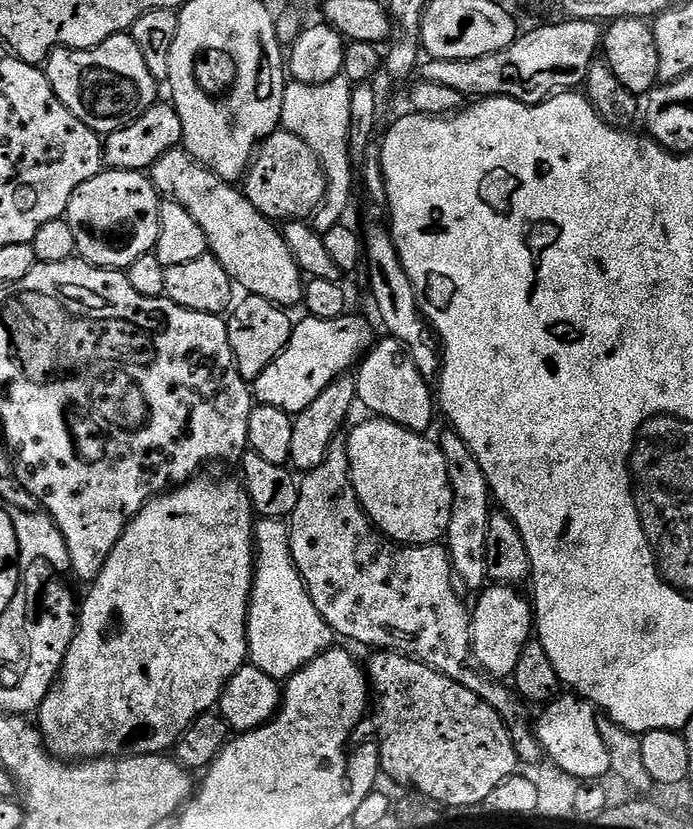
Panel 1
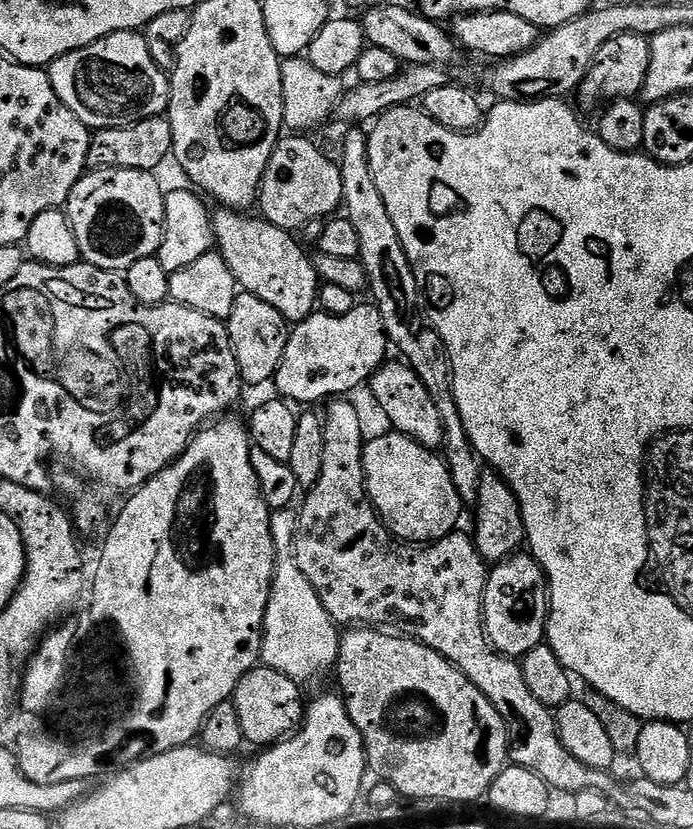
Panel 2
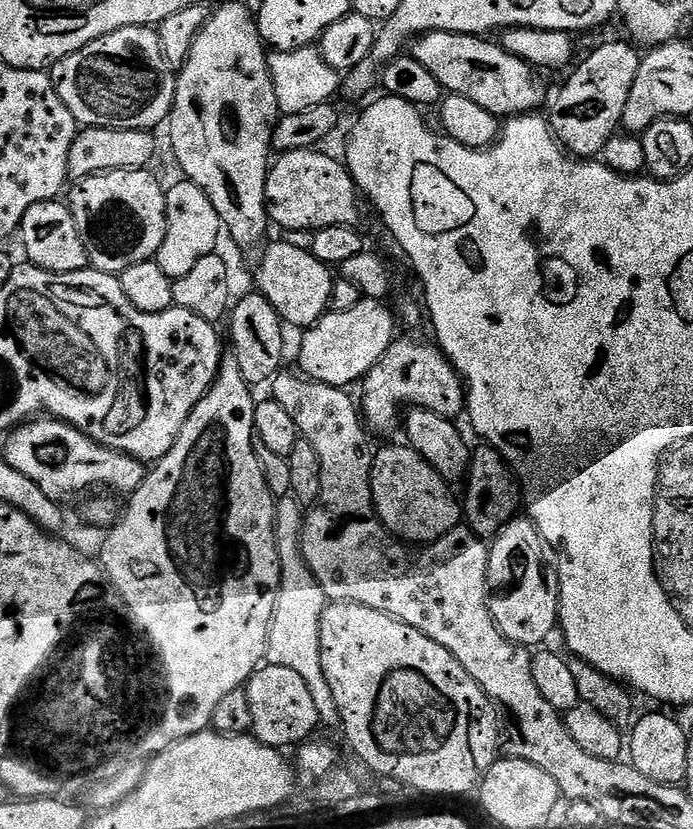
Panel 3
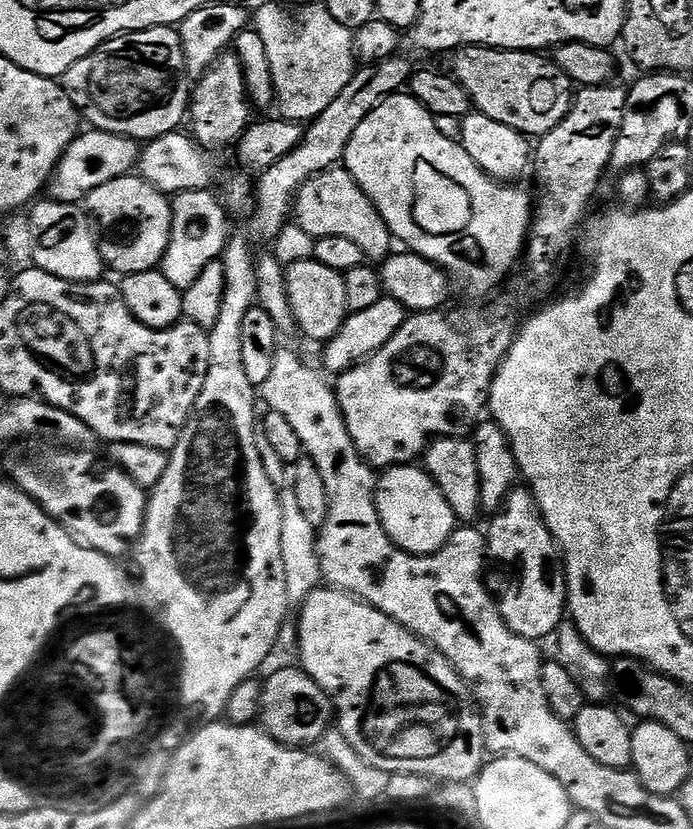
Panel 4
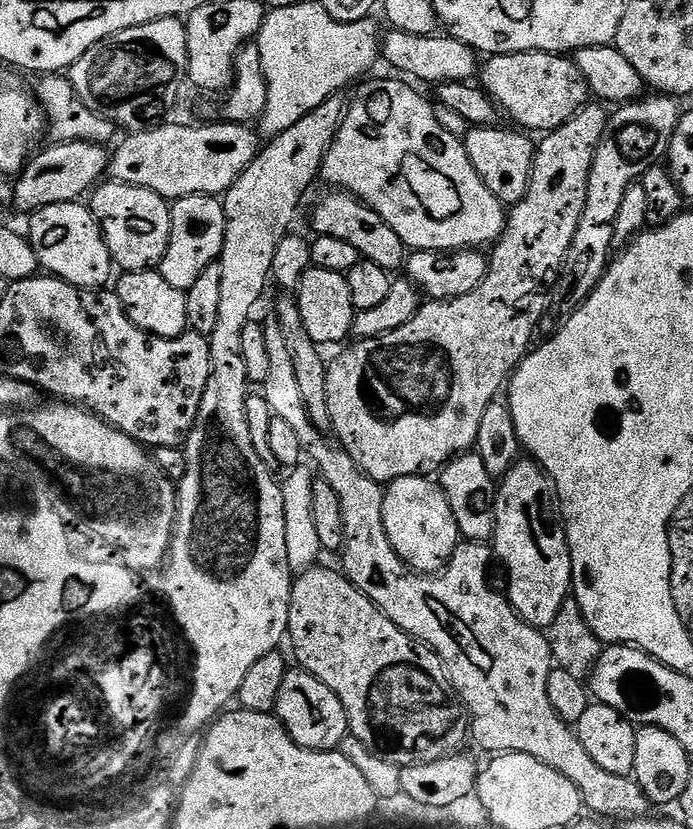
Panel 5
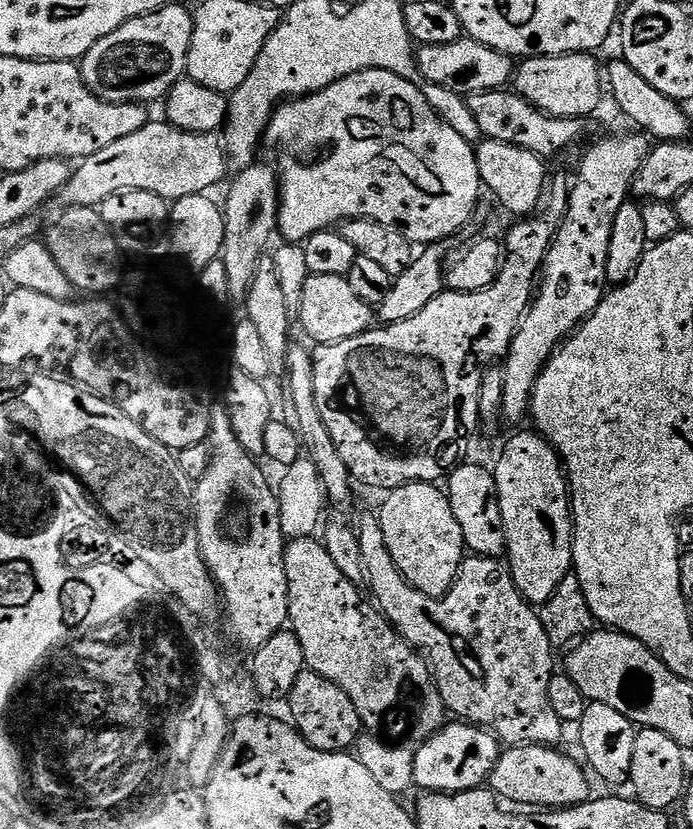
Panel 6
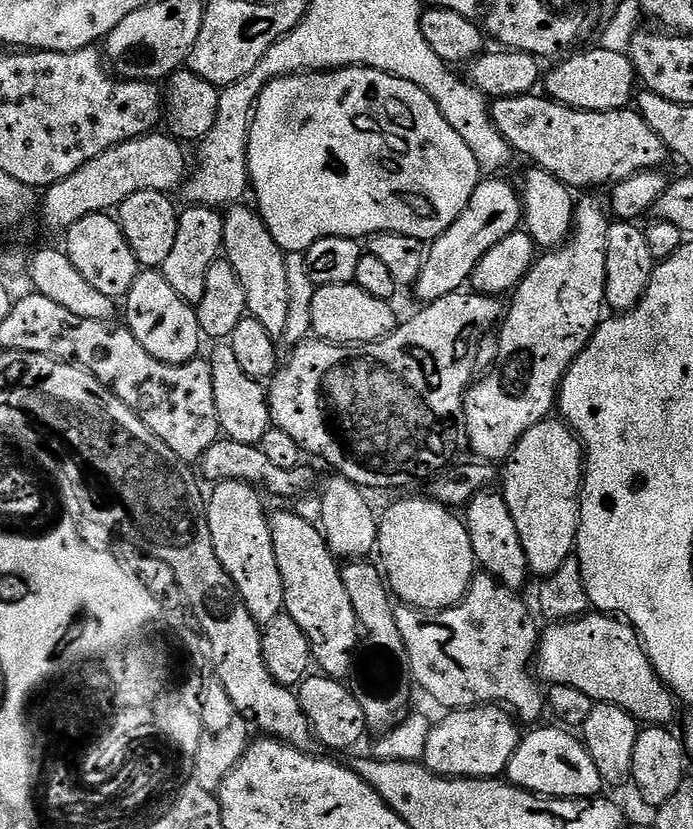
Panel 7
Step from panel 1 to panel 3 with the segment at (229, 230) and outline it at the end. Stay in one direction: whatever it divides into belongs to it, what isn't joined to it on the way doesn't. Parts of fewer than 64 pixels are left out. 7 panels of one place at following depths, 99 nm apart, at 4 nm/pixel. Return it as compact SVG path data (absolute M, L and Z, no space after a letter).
M285 242L270 244L263 249L264 257L256 268L259 295L266 297L270 306L274 306L274 310L285 325L292 327L293 324L294 327L300 328L299 330L313 328L330 311L334 283L333 269L318 262L312 251L299 249L298 246Z

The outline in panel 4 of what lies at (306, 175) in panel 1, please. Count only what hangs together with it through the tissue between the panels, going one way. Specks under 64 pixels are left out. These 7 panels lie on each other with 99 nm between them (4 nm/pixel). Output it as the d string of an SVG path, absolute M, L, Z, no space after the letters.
M333 166L316 173L297 189L294 195L294 223L315 241L346 238L354 242L368 262L383 262L394 252L394 237L382 214L378 214L374 202L370 202L368 195L343 166Z

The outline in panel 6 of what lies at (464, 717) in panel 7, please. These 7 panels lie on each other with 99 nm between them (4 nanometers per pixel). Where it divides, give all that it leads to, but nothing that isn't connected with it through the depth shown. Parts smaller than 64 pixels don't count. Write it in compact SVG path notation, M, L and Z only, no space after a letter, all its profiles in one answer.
M467 722L445 723L414 751L415 787L424 792L465 792L487 785L501 753L500 741L488 729Z

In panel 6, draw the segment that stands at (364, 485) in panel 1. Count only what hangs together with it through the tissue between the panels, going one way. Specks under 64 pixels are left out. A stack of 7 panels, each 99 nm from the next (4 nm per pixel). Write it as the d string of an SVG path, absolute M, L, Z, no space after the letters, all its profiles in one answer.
M404 484L385 496L388 497L378 511L378 519L394 566L422 594L445 596L466 559L462 526L458 526L458 518L450 510L445 489L436 484Z

